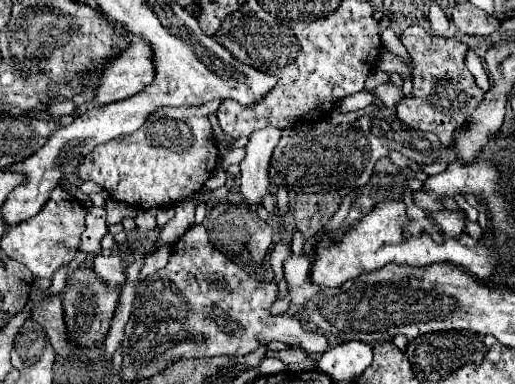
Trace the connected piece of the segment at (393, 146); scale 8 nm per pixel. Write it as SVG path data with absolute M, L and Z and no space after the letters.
M387 107L367 113L353 125L329 125L323 121L315 123L305 135L281 137L273 153L273 183L305 193L363 187L373 173L375 161L389 155L389 151L399 151L419 165L429 165L439 159L441 141L435 133L413 131Z

